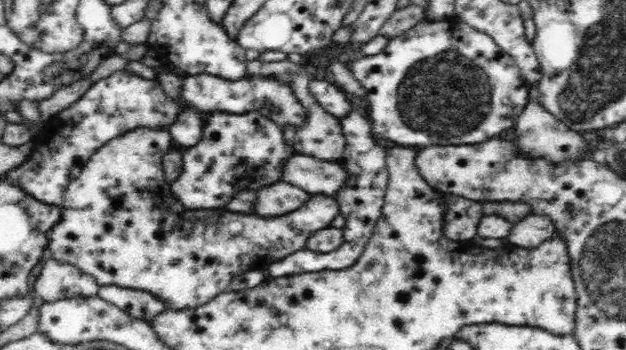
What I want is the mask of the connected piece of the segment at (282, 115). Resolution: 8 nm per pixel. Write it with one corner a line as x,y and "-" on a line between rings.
195,74
185,76
183,82
183,99
186,101
186,110
177,118
175,124
169,128
172,140
183,148
196,146
202,138
205,118
215,112
225,114
248,114
259,112
268,116
277,123
281,130
285,126
294,126
299,129
308,116
308,111
303,107
292,88
288,84
279,82
274,76
248,76
241,80
227,80
212,74

